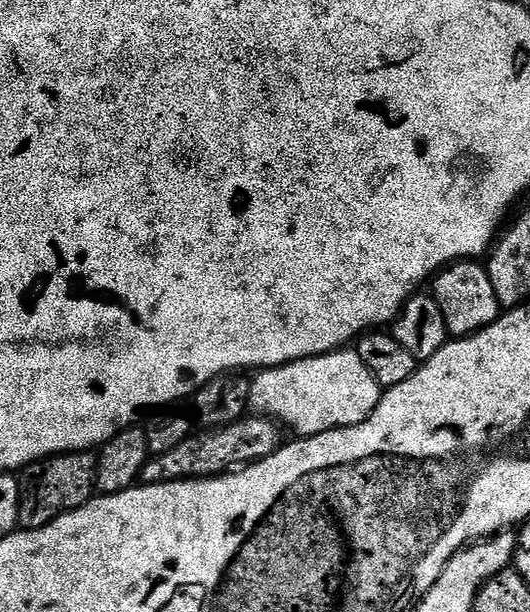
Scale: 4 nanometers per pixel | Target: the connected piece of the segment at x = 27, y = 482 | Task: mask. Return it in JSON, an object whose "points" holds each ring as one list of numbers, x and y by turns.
{"points":[[92,452,54,454,24,467,19,475,20,499,18,500,19,525,26,530,37,530,53,522,58,516,82,508,96,490,96,460]]}

